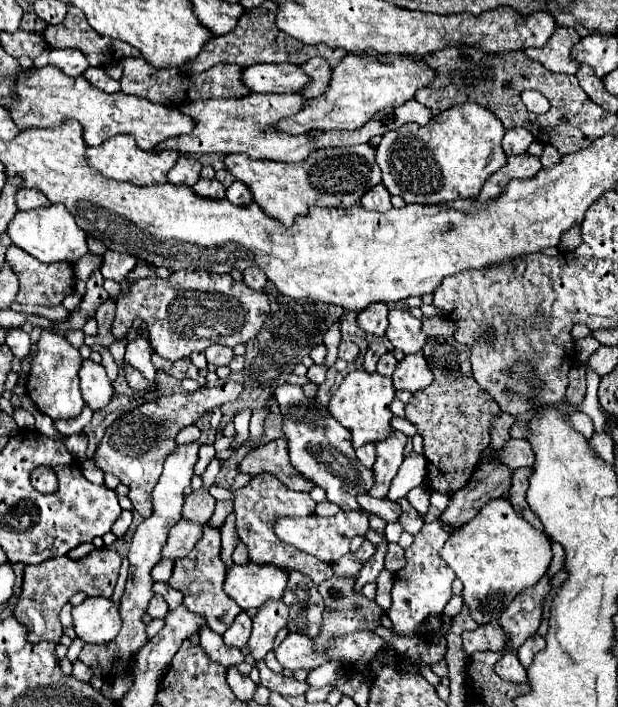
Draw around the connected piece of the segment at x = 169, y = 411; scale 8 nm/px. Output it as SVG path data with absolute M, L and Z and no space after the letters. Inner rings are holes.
M227 380L223 386L203 386L197 392L179 392L159 396L151 402L145 402L121 418L117 418L105 432L99 448L97 448L97 466L103 472L115 474L123 484L127 484L129 500L133 508L143 516L149 518L153 514L151 492L161 476L165 458L175 450L175 436L181 428L195 424L203 414L211 412L215 406L237 400L241 394L241 384Z

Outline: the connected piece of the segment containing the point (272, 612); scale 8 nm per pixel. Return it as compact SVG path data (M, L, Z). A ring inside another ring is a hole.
M283 598L269 600L257 610L257 614L253 616L253 632L249 638L249 652L255 660L263 660L265 654L273 650L273 638L283 626L287 626L287 616L289 608Z

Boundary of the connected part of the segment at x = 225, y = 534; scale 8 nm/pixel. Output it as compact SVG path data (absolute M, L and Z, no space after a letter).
M231 514L231 516L227 518L227 522L223 524L223 530L221 530L221 560L223 560L227 566L233 564L231 554L233 554L233 550L237 548L237 544L239 544L239 534L237 534L237 530L235 530L235 518L233 518L233 514Z

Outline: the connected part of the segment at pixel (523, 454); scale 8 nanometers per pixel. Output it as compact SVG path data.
M523 440L505 442L505 446L501 448L501 454L497 454L495 462L501 466L507 466L509 470L531 466L533 464L533 452L531 452L529 442L523 442Z

